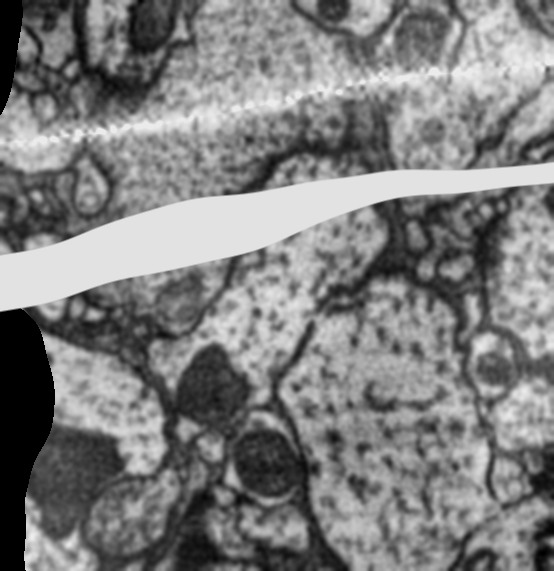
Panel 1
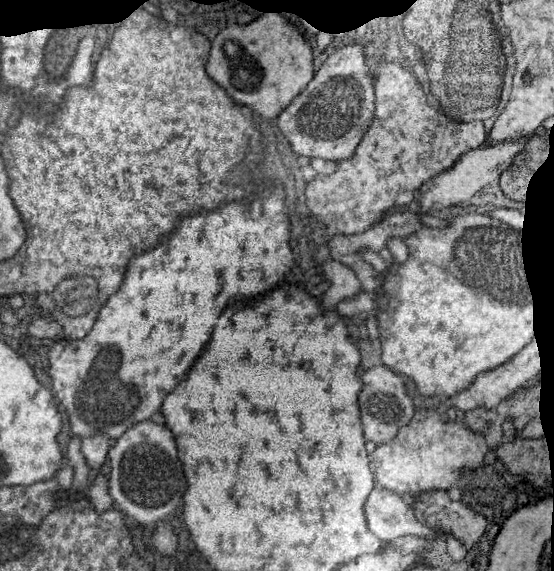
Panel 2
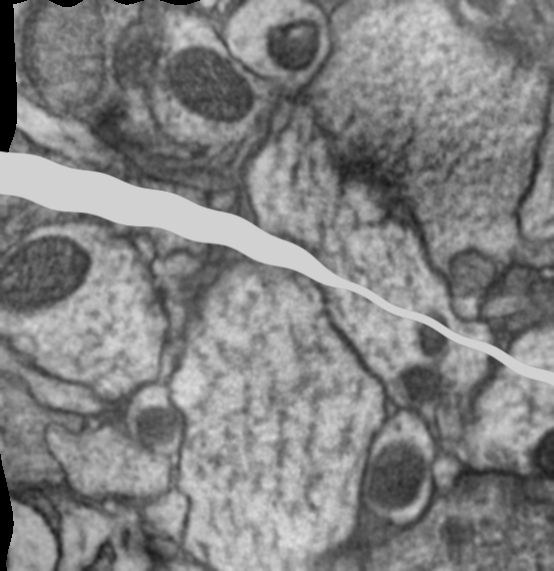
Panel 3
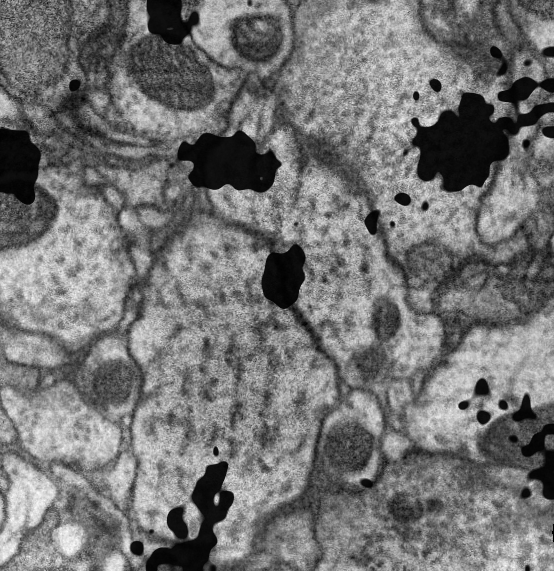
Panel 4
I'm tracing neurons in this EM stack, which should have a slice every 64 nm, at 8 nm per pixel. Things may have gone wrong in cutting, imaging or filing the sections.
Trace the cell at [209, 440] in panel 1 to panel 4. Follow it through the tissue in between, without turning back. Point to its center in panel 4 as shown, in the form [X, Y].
[400, 394]

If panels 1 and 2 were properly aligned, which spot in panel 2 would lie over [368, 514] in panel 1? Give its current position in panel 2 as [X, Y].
[244, 531]

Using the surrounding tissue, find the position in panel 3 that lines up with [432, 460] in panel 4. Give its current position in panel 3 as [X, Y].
[483, 478]

